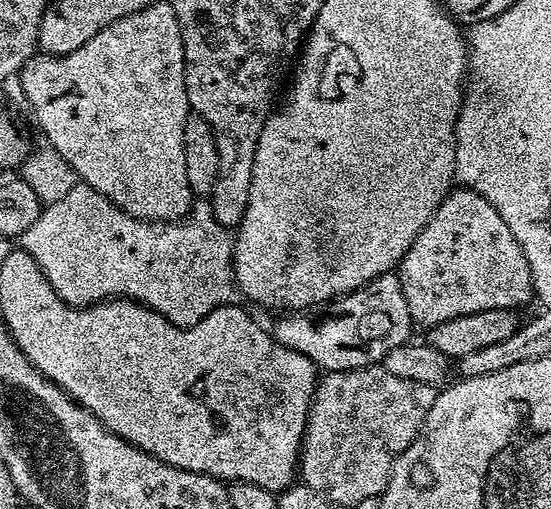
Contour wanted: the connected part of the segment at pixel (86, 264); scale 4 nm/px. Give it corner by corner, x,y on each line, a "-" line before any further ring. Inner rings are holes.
78,182
75,183
72,190
68,190
68,194
64,194
64,198
43,207
42,212
36,218
36,222
32,222
32,226
28,226
26,233
21,236
20,248
21,251
27,252
37,262
40,270
46,275
46,281
54,287
56,294
65,304
89,306
111,298
137,300
139,304
145,304
152,311
159,312
164,319
170,320
178,327
188,328
191,324
194,324
194,316
198,316
198,312
202,312
202,304
214,304
217,308
221,308
233,301
230,299
233,298
234,292
236,296
234,241
228,229
220,226
220,222
216,222
214,208
211,206
209,199
206,198
195,199
190,209
190,215
177,222
151,222
129,216
124,210
120,210
115,204
108,202
108,198
104,198
104,194
92,190
92,186
-
202,280
214,280
214,292
210,292
210,284
206,284
206,296
202,296

